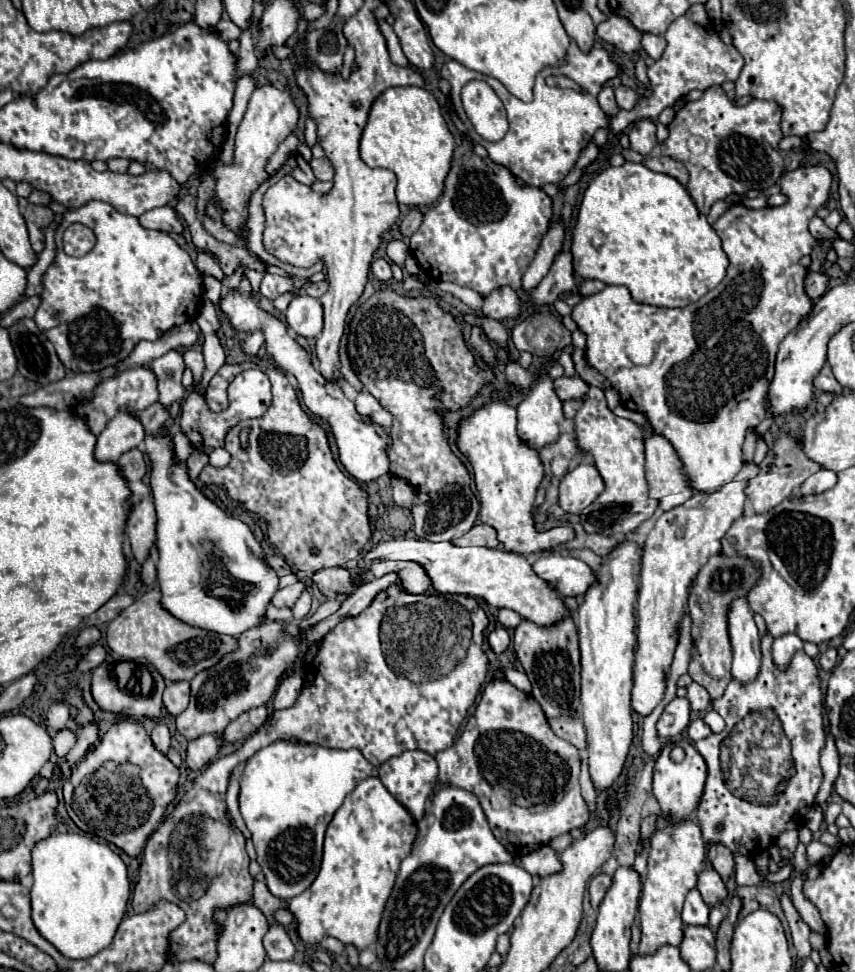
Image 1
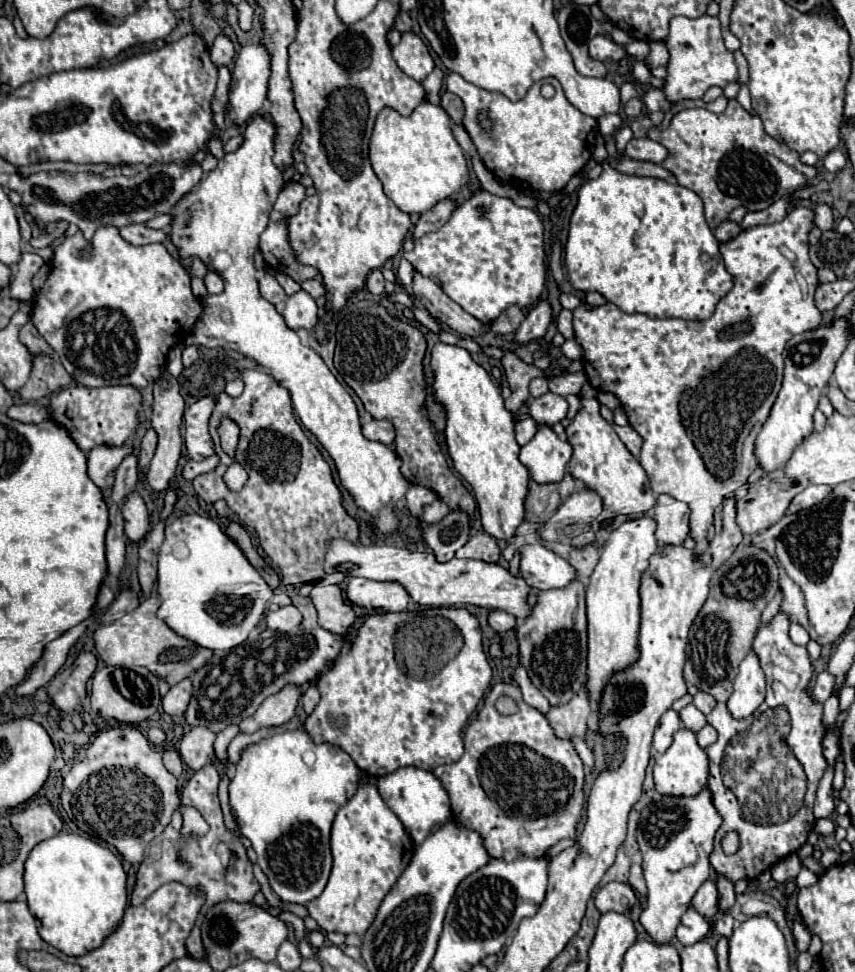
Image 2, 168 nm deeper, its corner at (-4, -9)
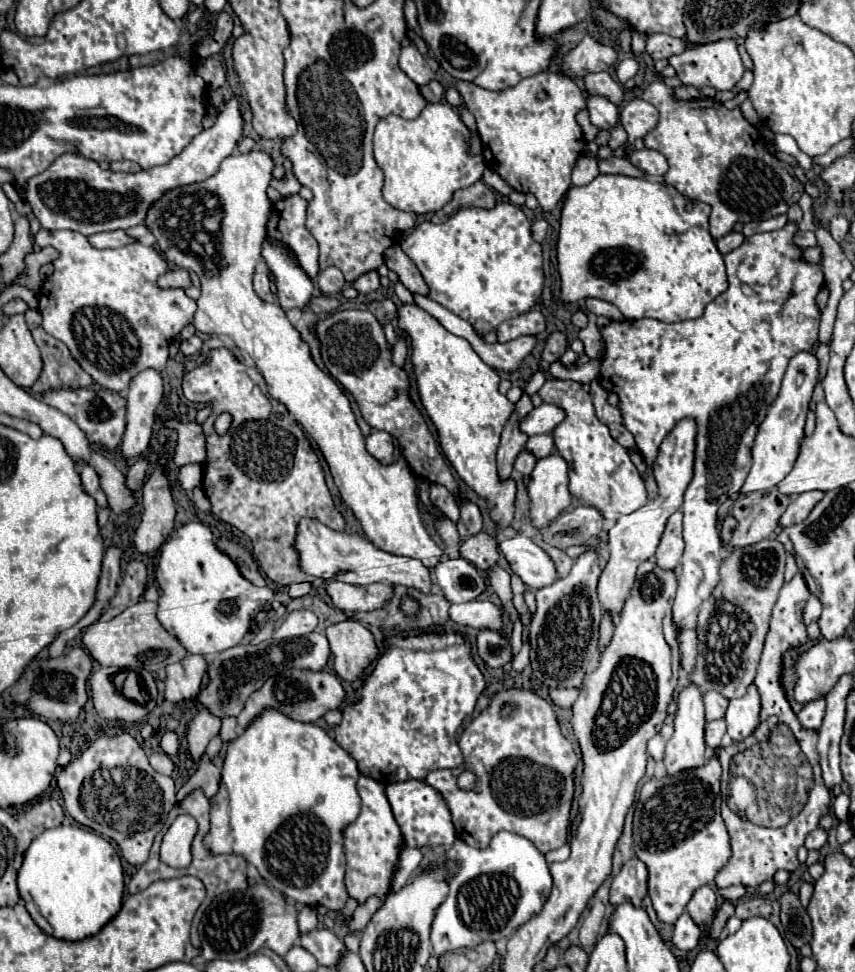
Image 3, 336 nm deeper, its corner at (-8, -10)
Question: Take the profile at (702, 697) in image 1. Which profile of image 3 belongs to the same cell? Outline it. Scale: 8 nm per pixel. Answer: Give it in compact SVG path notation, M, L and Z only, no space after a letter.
M704 692L704 708L706 708L706 720L720 720L724 718L724 712L728 708L728 700L720 692Z

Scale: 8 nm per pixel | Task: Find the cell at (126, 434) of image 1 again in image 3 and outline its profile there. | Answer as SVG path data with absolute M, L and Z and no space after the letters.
M86 464L86 466L82 468L82 472L80 472L80 478L82 478L82 488L84 488L84 492L96 500L98 508L106 508L106 494L104 494L102 488L100 488L96 470Z

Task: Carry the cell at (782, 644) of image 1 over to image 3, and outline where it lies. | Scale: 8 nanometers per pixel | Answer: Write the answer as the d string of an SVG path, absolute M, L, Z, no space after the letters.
M810 596L810 600L806 602L806 608L804 608L804 622L810 624L812 620L818 620L820 618L820 612L822 612L822 604L816 596Z

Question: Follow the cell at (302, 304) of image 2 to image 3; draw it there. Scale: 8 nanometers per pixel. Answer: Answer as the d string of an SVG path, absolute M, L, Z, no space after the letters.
M264 238L262 260L266 262L270 274L276 280L278 304L282 308L306 308L314 286L308 274L296 264L296 258L292 256L292 252Z

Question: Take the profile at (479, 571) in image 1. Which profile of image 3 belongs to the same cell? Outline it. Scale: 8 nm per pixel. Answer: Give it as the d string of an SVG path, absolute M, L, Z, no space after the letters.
M312 518L300 520L294 548L298 552L300 570L310 576L316 576L316 578L340 580L340 582L348 582L348 584L388 582L388 584L402 584L408 588L416 588L426 594L430 592L430 570L420 560L382 552L358 534L336 532Z

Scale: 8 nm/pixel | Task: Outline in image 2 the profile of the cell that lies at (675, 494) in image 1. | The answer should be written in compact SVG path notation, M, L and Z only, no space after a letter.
M658 495L656 507L652 509L652 519L656 521L658 547L672 543L682 545L690 533L690 507L672 495Z

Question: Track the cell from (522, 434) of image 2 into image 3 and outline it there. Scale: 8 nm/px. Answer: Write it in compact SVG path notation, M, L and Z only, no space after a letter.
M520 452L520 456L516 458L516 464L514 464L514 468L522 474L522 480L524 480L524 486L528 486L528 480L530 480L530 474L532 474L532 468L534 468L534 464L536 464L536 460L534 460L534 456L530 454L530 452Z

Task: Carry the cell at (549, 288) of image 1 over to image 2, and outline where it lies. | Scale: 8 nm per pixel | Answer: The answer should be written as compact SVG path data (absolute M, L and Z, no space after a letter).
M542 299L524 319L524 323L516 331L516 341L530 341L530 339L540 339L544 337L548 325L552 321L552 305L548 299Z

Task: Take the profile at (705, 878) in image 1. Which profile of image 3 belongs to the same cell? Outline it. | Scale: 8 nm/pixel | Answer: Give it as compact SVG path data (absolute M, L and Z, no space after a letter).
M710 886L698 888L692 900L688 902L686 912L692 916L692 920L700 928L706 928L714 920L714 914L716 914L716 892Z

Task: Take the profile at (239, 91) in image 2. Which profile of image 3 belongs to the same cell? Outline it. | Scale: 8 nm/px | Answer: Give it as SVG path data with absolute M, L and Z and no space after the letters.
M230 98L212 128L202 130L180 156L174 156L166 166L156 166L152 170L142 170L138 174L124 174L102 170L94 160L80 156L78 152L66 152L58 156L42 174L28 180L26 202L30 204L34 216L46 230L74 230L84 236L106 232L106 230L126 230L140 224L146 210L156 202L166 190L176 186L186 186L202 182L214 176L224 158L234 154L234 148L242 136L242 114L238 98Z

